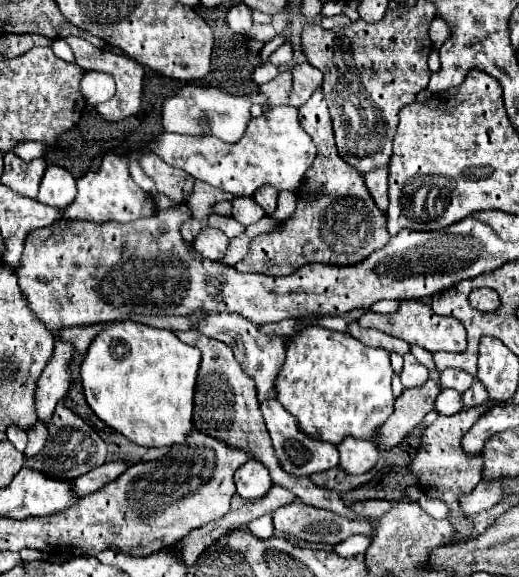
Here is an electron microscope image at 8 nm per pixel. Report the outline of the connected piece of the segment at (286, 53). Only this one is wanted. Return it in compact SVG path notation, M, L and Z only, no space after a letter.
M285 43L285 45L281 45L281 47L269 57L269 61L271 61L273 65L285 65L291 57L293 57L293 47L291 47L291 43Z

